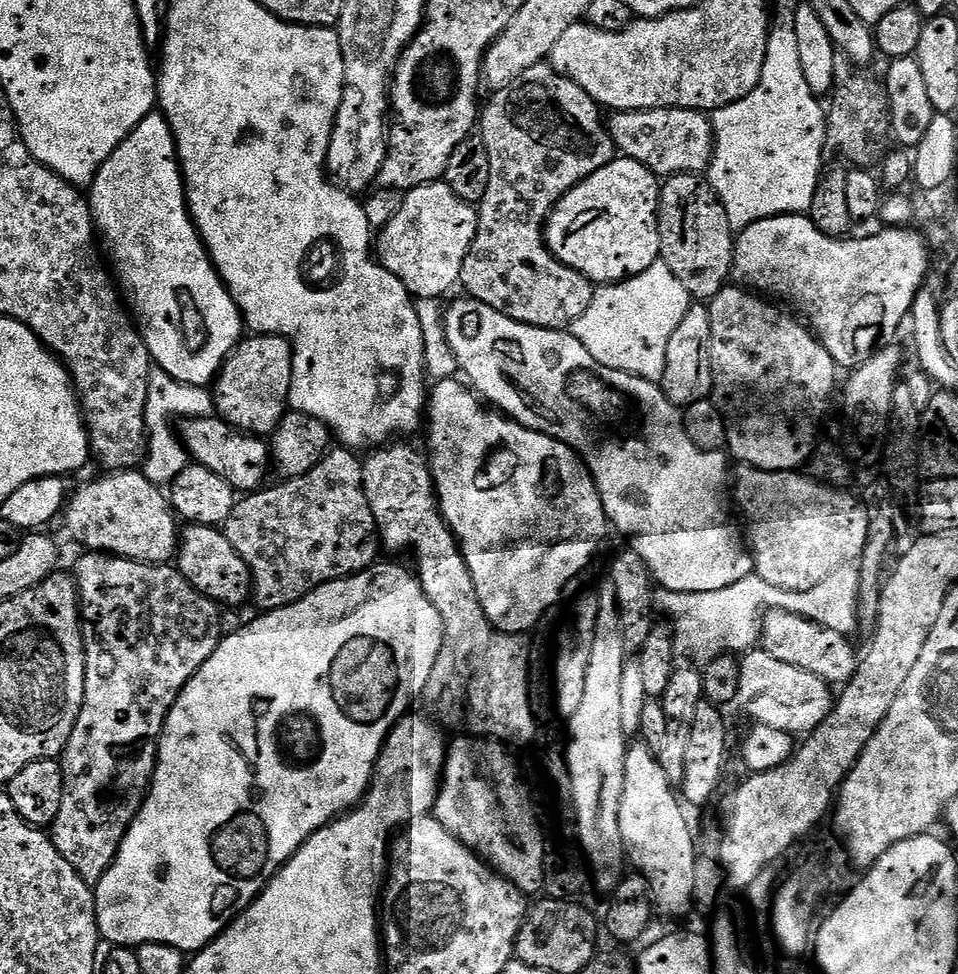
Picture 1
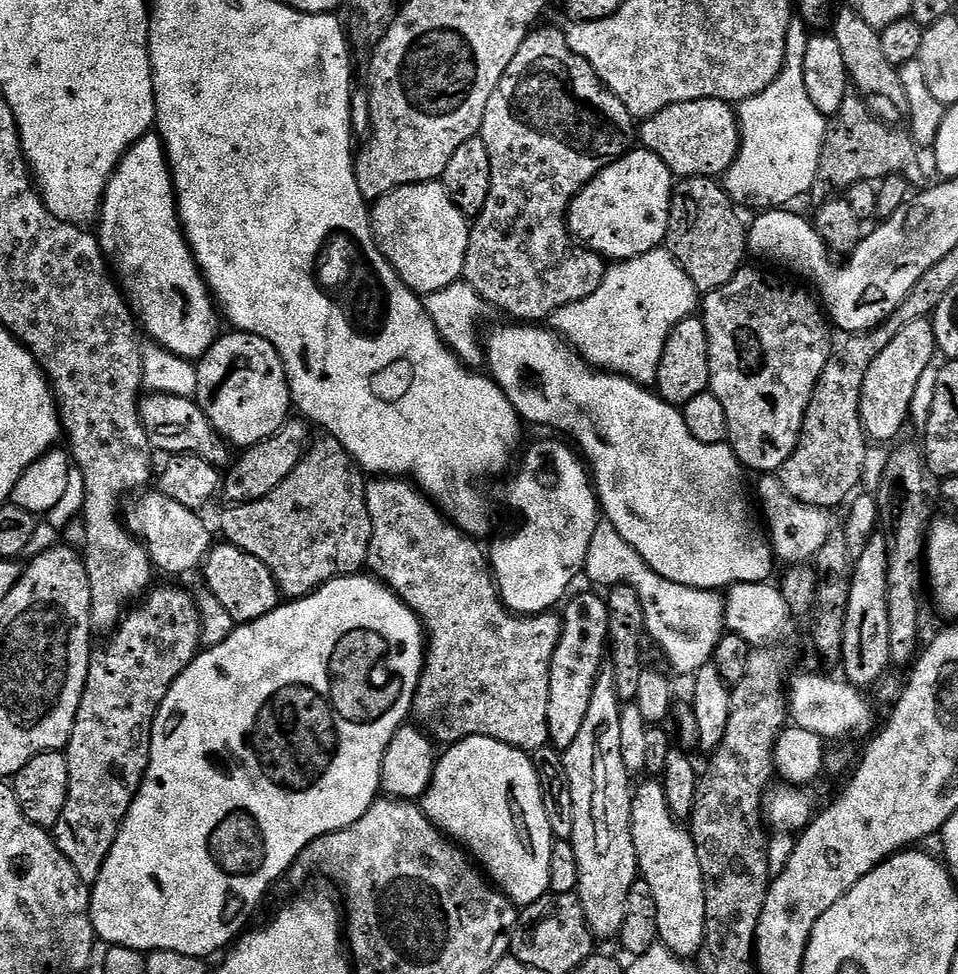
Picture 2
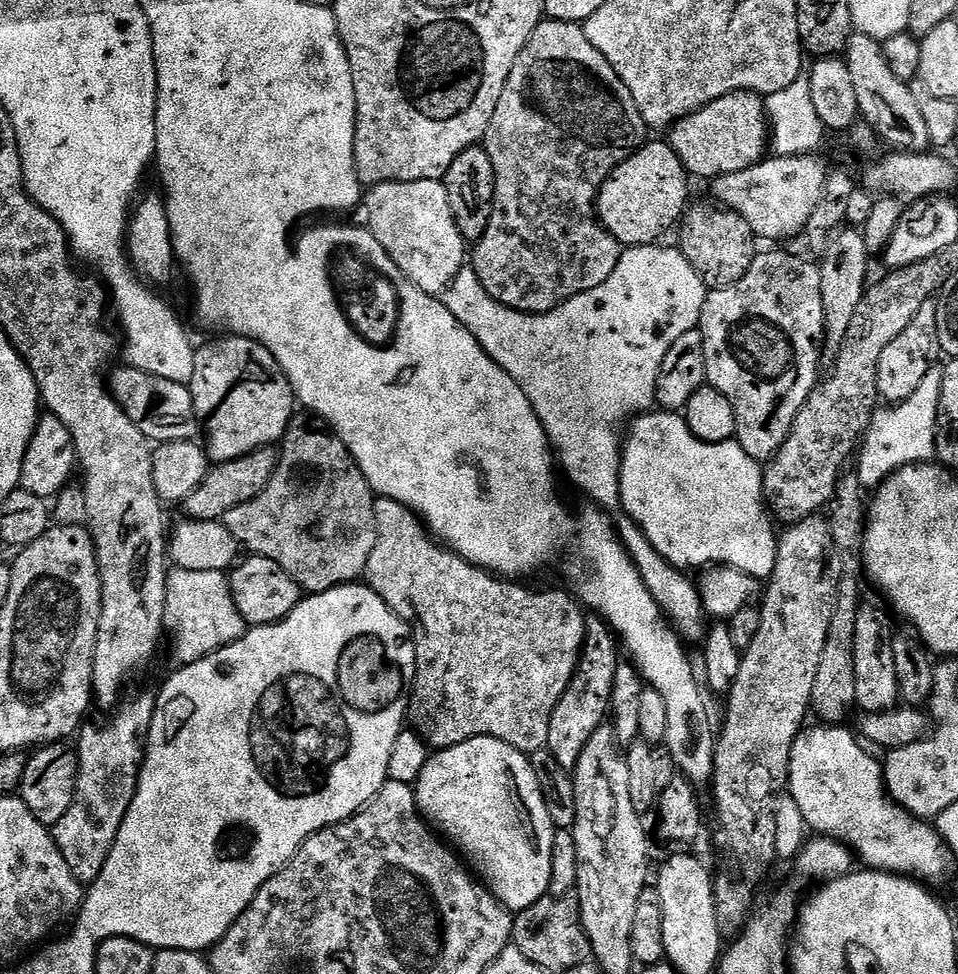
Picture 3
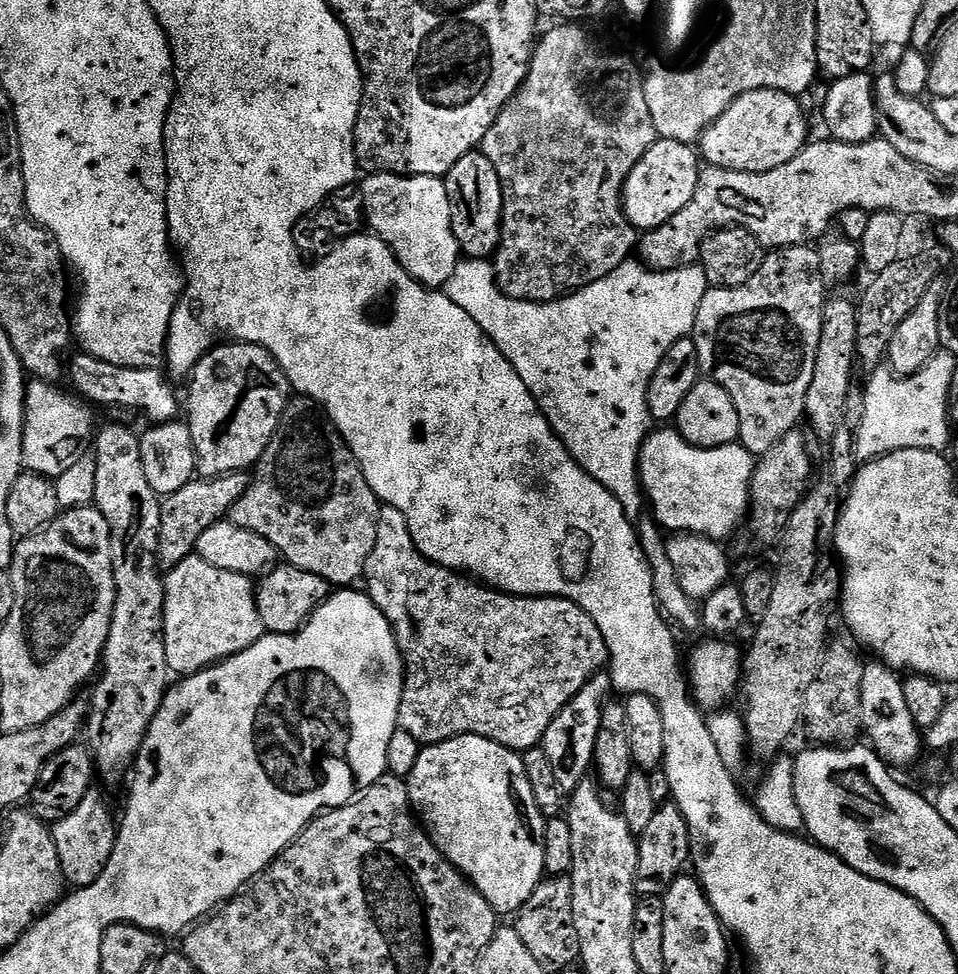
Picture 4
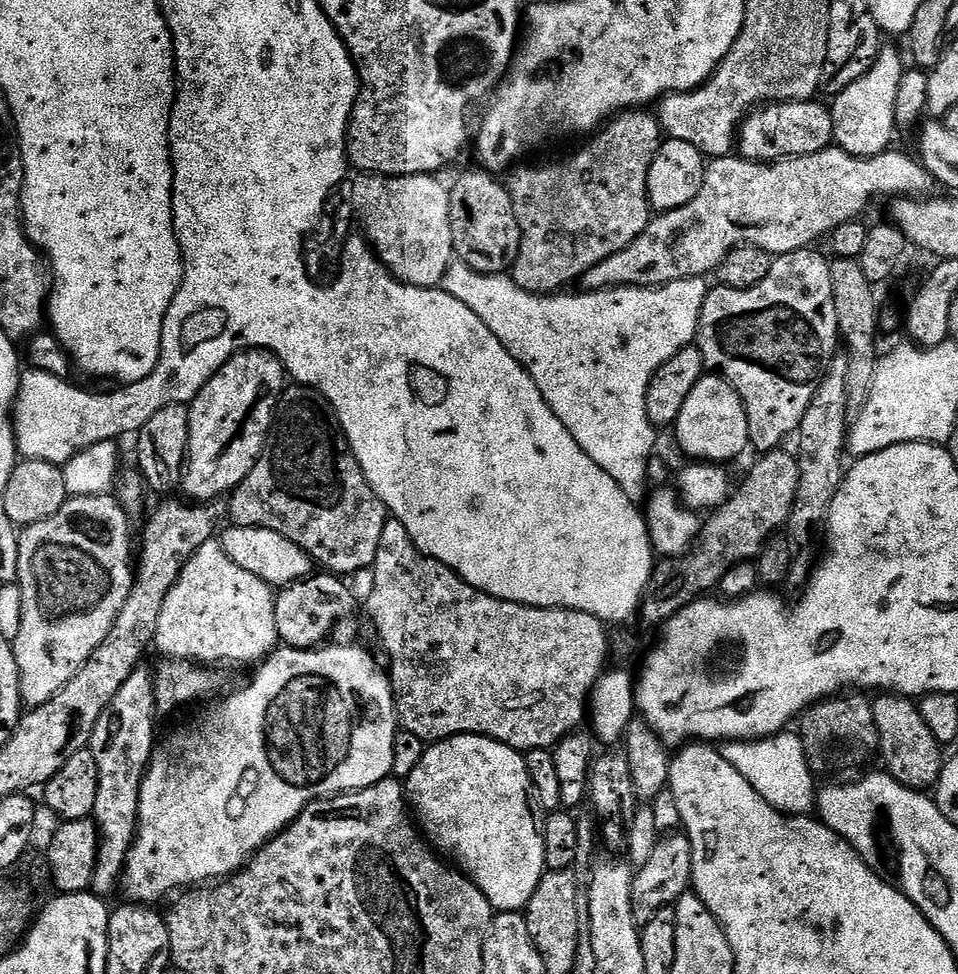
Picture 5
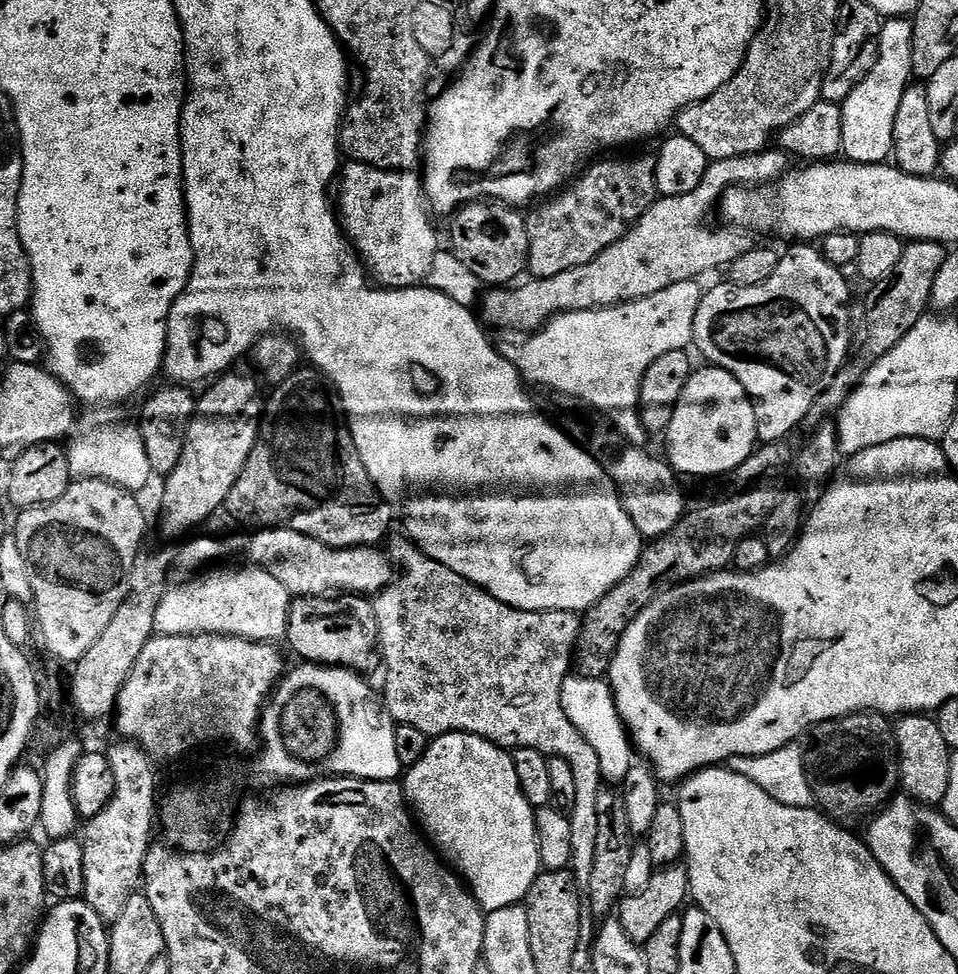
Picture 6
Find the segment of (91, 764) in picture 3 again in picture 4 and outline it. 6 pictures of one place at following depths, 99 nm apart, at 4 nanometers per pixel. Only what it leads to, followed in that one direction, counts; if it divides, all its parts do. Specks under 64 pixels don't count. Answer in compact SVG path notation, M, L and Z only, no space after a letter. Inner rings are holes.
M99 790L88 792L86 798L78 802L76 809L70 810L66 818L55 821L50 829L65 881L73 889L98 882L102 870L106 870L106 862L110 862L118 831L118 820L115 815L112 817L112 808L107 798Z

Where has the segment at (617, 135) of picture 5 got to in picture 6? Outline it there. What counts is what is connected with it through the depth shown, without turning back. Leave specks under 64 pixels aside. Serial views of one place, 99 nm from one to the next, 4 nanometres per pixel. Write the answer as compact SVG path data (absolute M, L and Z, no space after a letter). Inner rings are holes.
M655 155L632 156L629 160L604 159L608 158L600 158L589 163L559 195L537 203L531 209L533 212L527 213L527 271L532 272L531 275L535 279L554 278L554 274L562 274L562 270L574 270L574 266L586 266L586 262L598 258L602 250L614 246L614 242L621 240L636 225L638 218L642 218L642 214L646 214L646 210L650 210L650 206L657 200Z

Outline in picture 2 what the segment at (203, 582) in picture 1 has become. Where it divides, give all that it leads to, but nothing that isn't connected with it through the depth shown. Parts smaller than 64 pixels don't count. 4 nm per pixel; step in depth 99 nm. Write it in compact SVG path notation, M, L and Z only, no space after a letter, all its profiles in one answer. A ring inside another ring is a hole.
M220 542L208 553L202 565L203 587L218 600L219 605L230 614L236 626L249 624L270 614L282 603L282 593L270 570L254 554L246 554L238 546Z

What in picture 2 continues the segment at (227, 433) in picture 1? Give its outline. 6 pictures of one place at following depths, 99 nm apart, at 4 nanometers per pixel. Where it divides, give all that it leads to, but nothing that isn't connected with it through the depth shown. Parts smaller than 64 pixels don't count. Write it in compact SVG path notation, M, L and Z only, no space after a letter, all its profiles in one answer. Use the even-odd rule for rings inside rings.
M154 392L141 399L140 417L148 440L157 453L197 456L221 470L227 469L233 463L233 449L217 436L210 418L206 418L206 414L195 399Z

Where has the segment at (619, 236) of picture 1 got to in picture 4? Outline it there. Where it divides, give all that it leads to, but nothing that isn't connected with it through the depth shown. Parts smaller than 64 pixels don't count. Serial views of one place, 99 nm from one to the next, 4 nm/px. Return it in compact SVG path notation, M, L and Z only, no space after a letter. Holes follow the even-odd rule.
M656 139L654 146L650 146L646 154L642 154L642 162L634 166L630 178L624 183L626 218L641 233L670 222L670 218L674 218L674 214L678 214L678 210L682 210L690 202L690 198L694 198L701 171L702 160L693 145Z

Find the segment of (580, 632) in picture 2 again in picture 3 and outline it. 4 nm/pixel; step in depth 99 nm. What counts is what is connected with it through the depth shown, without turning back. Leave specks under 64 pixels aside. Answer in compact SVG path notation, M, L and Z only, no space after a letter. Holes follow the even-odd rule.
M595 614L589 615L584 622L584 646L580 649L580 661L576 663L576 673L566 686L566 692L552 708L550 718L550 734L546 745L548 752L554 754L558 766L562 766L569 774L575 773L578 758L582 758L582 750L586 750L586 742L605 723L611 706L611 686L614 685L615 670L621 662L616 656L618 640L608 623Z

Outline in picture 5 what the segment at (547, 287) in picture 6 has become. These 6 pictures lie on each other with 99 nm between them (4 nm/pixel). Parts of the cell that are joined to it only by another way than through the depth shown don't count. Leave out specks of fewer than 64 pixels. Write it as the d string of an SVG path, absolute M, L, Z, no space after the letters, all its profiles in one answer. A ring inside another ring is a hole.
M833 146L822 150L818 154L806 154L805 156L793 156L787 160L773 160L771 162L761 162L758 160L745 160L739 154L729 154L726 156L715 157L704 169L704 181L702 182L702 190L698 190L698 194L690 202L686 202L686 206L678 206L678 210L670 210L669 212L661 212L653 215L652 221L646 226L646 230L642 234L638 234L638 238L634 238L634 242L630 242L630 246L626 246L626 250L622 250L618 254L614 254L610 258L606 258L606 262L598 262L598 266L591 268L582 278L582 284L585 289L599 290L602 288L656 288L660 284L669 284L670 282L678 282L686 278L694 278L695 276L707 277L708 272L715 273L719 269L720 264L733 252L739 248L741 244L753 244L756 248L761 248L767 252L771 252L773 257L785 256L791 252L805 251L815 242L819 236L827 237L835 228L842 226L842 222L847 220L855 220L863 217L864 211L868 208L868 203L875 198L876 195L888 196L887 198L924 198L929 194L937 191L938 185L934 177L928 173L924 165L919 159L907 156L904 152L896 152L889 150L878 154L876 157L854 157L850 153L845 152L839 146Z

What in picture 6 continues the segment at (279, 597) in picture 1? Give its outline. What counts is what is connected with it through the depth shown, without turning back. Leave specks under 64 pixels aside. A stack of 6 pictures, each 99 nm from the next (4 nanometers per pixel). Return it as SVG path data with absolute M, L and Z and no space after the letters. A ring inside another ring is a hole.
M304 366L271 391L272 397L267 397L254 450L250 450L242 474L238 474L234 490L230 490L226 512L238 523L249 524L252 530L289 528L331 548L379 545L379 540L383 541L389 535L394 509L376 489L366 466L362 466L358 446L354 446L352 432L348 429L344 409L333 385L317 369Z

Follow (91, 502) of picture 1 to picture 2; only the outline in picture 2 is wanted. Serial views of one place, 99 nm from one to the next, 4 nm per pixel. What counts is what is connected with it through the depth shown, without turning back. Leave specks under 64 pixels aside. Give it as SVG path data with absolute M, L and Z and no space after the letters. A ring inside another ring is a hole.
M159 490L145 491L140 498L137 504L132 504L129 508L127 505L126 520L132 535L147 550L153 569L160 571L161 568L172 576L184 576L195 568L197 571L214 547L212 532L200 517L203 515L197 509L174 502L174 498L166 498L166 494Z

